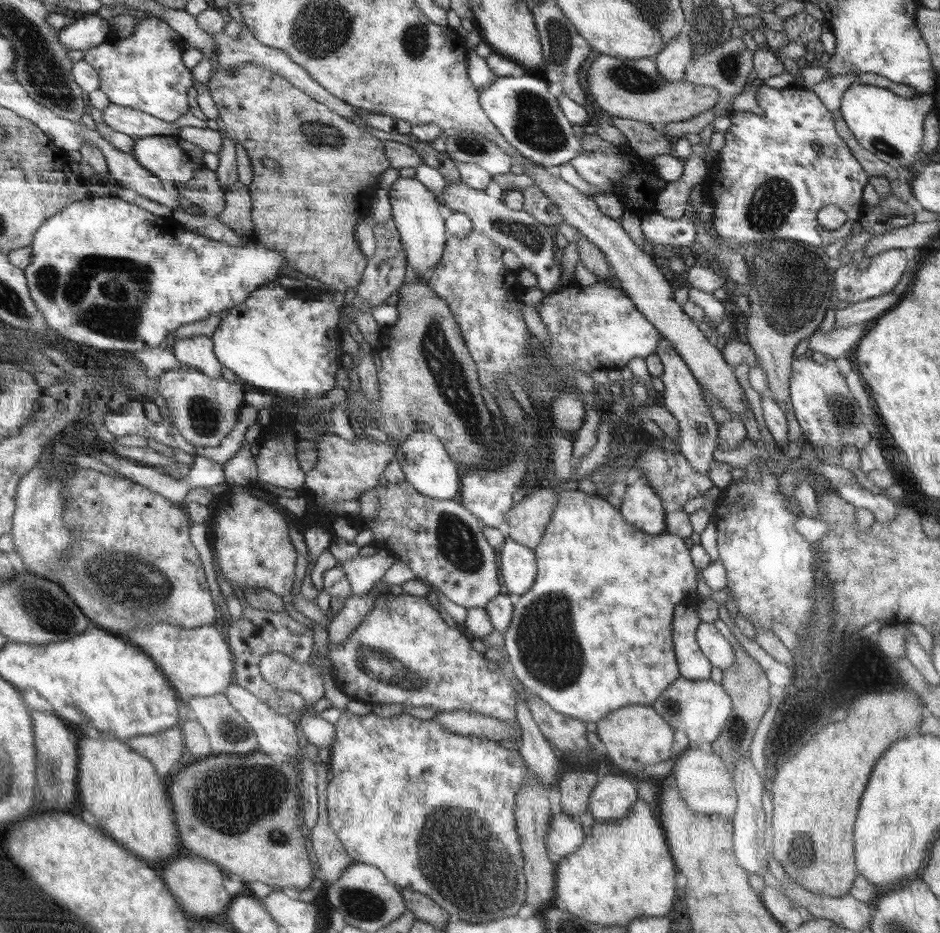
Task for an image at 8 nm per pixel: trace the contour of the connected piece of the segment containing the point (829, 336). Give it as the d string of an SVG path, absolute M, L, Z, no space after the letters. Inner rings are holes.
M865 324L840 327L827 332L818 329L807 340L808 351L804 352L804 355L811 356L815 352L820 352L830 358L840 358L845 356L853 346L858 345L864 332L866 332Z

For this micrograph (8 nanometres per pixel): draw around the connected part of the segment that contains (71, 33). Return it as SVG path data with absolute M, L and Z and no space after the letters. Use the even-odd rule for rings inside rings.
M92 12L78 14L72 24L62 27L57 32L57 40L69 50L88 50L98 46L112 34L109 22Z

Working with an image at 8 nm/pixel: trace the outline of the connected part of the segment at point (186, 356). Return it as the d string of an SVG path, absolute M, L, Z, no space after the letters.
M210 336L180 338L174 342L172 350L182 365L206 373L210 378L222 378L221 361L214 353L214 342Z

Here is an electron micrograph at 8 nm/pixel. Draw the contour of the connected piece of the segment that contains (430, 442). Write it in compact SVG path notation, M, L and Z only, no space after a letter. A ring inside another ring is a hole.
M430 431L413 432L395 451L395 458L404 471L405 480L413 484L418 492L438 500L458 500L462 471L457 461L449 456L445 444L442 444L438 436Z

